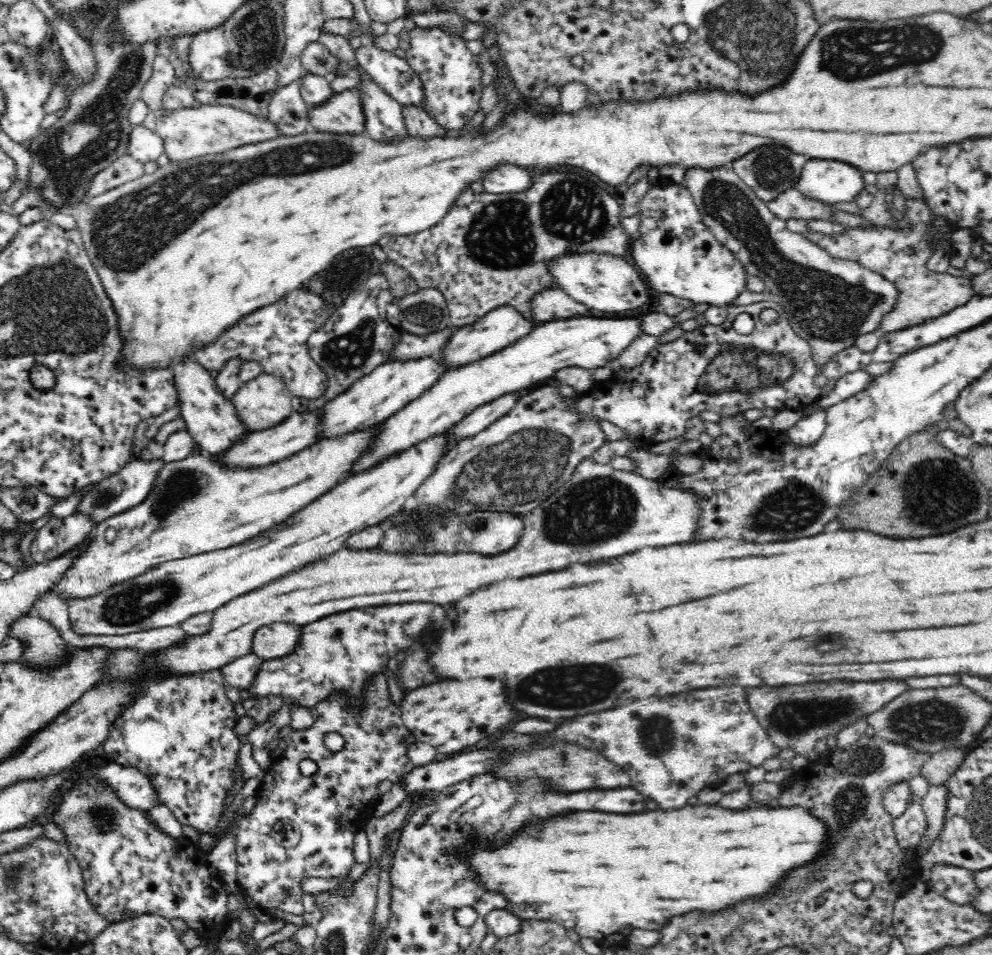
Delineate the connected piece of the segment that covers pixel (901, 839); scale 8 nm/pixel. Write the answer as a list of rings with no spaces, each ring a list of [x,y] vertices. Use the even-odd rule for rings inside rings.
[[[918,799],[910,802],[909,808],[893,820],[893,830],[900,849],[916,848],[926,833],[928,823]]]

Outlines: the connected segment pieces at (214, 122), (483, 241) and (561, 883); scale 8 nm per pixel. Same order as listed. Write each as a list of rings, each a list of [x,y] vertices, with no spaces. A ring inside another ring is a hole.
[[[205,104],[159,116],[154,122],[154,133],[163,140],[163,152],[171,162],[180,162],[272,140],[282,135],[276,126],[266,116],[254,116],[233,106]]]
[[[554,172],[554,174],[542,174],[542,176],[534,176],[532,178],[532,184],[528,186],[528,190],[524,192],[512,192],[506,194],[492,194],[492,193],[480,193],[475,194],[472,190],[464,190],[462,194],[458,194],[456,202],[452,205],[452,208],[444,215],[436,226],[423,230],[416,234],[408,234],[408,236],[396,236],[392,242],[388,242],[384,247],[384,252],[387,254],[387,260],[392,261],[398,266],[404,267],[413,280],[419,286],[423,288],[436,288],[440,290],[446,302],[448,303],[448,310],[450,313],[451,326],[459,329],[460,327],[466,327],[467,325],[480,320],[485,314],[492,312],[495,308],[509,304],[513,306],[520,314],[524,315],[524,318],[533,320],[532,305],[530,300],[542,292],[544,288],[559,288],[556,284],[556,280],[548,269],[550,260],[558,258],[558,256],[564,256],[564,254],[582,254],[582,252],[597,252],[598,254],[611,254],[612,256],[620,256],[628,258],[630,251],[630,242],[632,240],[631,235],[626,232],[621,220],[623,217],[620,215],[620,204],[604,190],[600,188],[598,184],[590,182],[588,178],[582,178],[578,174],[562,174],[562,172]]]
[[[718,805],[712,806],[684,806],[680,810],[652,810],[642,812],[642,828],[640,828],[640,814],[600,814],[600,812],[576,812],[568,816],[556,816],[546,824],[530,826],[522,834],[518,834],[512,844],[506,844],[500,850],[474,850],[468,854],[468,864],[476,872],[477,882],[480,882],[488,891],[504,892],[504,900],[510,902],[506,909],[523,920],[536,919],[560,923],[567,930],[578,932],[581,937],[606,938],[616,932],[626,932],[632,928],[644,928],[658,931],[664,928],[671,918],[686,914],[686,912],[720,912],[736,902],[744,902],[748,898],[758,898],[772,892],[782,876],[790,870],[810,864],[826,850],[826,826],[816,816],[800,806],[771,808],[753,805],[748,810],[722,810]]]

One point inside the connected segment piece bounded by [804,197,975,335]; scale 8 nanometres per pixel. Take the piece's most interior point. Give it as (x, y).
(900, 255)

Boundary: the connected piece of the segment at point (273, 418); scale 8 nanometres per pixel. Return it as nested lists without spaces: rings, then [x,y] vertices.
[[[262,373],[260,376],[245,382],[233,397],[235,412],[245,424],[248,431],[259,431],[272,428],[281,423],[288,415],[293,413],[292,394],[288,392],[284,381]]]

